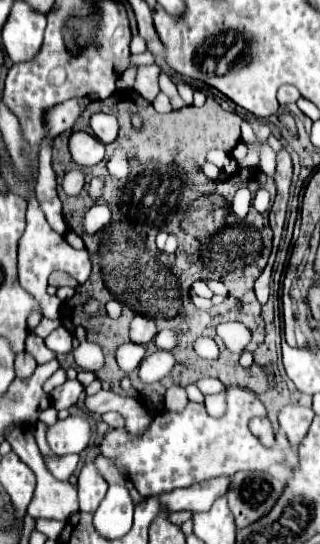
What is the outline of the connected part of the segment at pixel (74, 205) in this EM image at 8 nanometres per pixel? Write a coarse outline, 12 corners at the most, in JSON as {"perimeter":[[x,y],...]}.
{"perimeter":[[59,185],[63,217],[71,231],[83,235],[83,215],[93,205],[85,193],[67,197]]}

